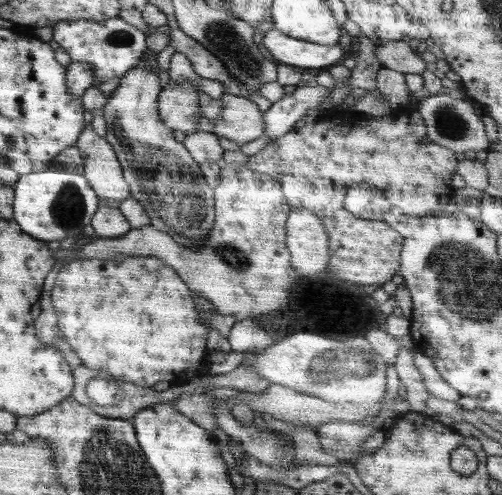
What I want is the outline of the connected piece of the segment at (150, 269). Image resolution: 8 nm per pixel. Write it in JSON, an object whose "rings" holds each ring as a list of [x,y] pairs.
{"rings":[[[155,256],[123,258],[122,262],[98,258],[80,258],[74,262],[70,259],[60,263],[54,271],[52,306],[58,316],[58,330],[70,344],[70,353],[77,354],[82,365],[96,373],[108,370],[118,382],[133,382],[143,387],[154,387],[163,380],[173,385],[189,382],[202,372],[209,359],[206,347],[209,328],[199,321],[191,290],[173,267]]]}

